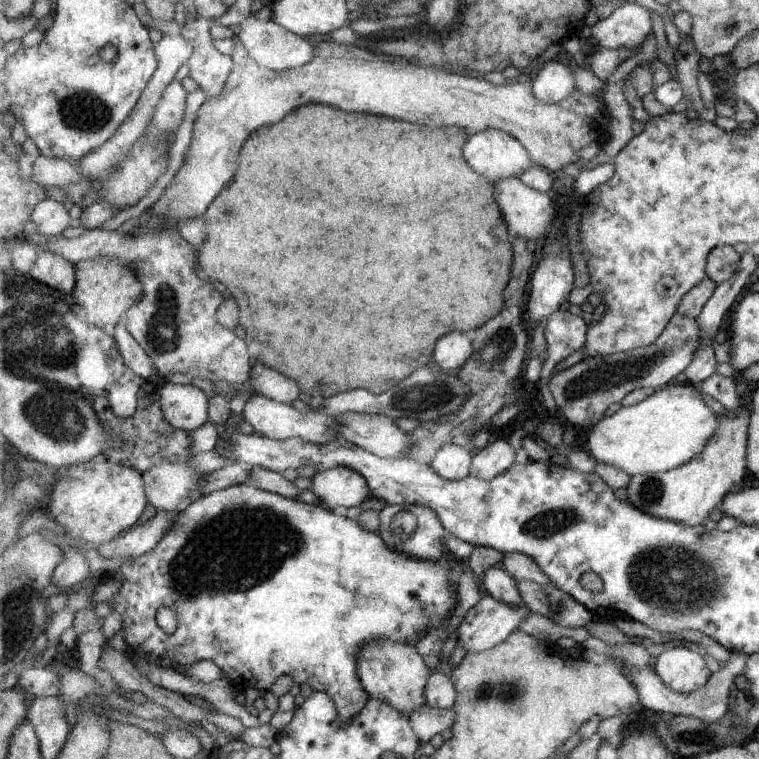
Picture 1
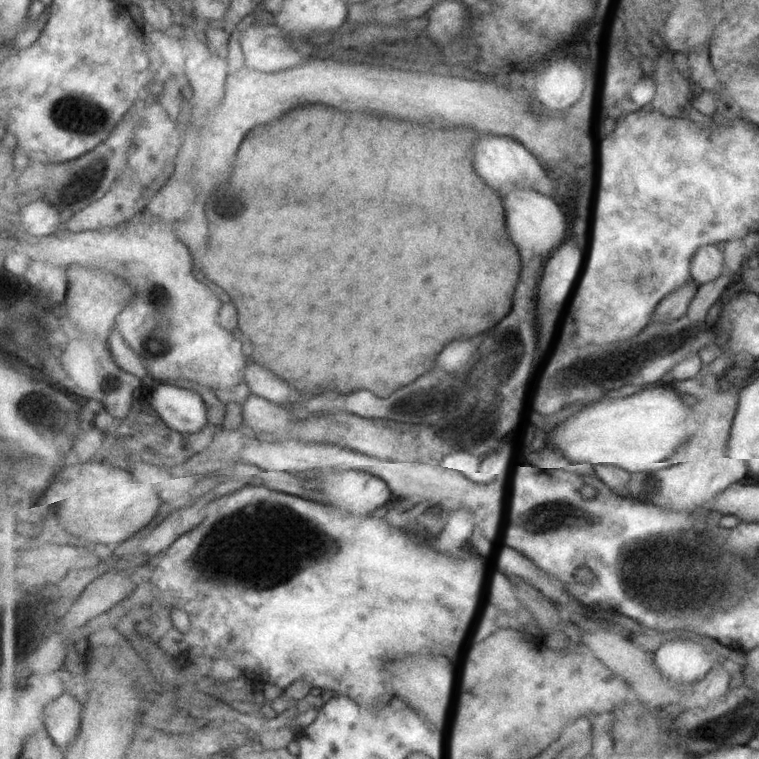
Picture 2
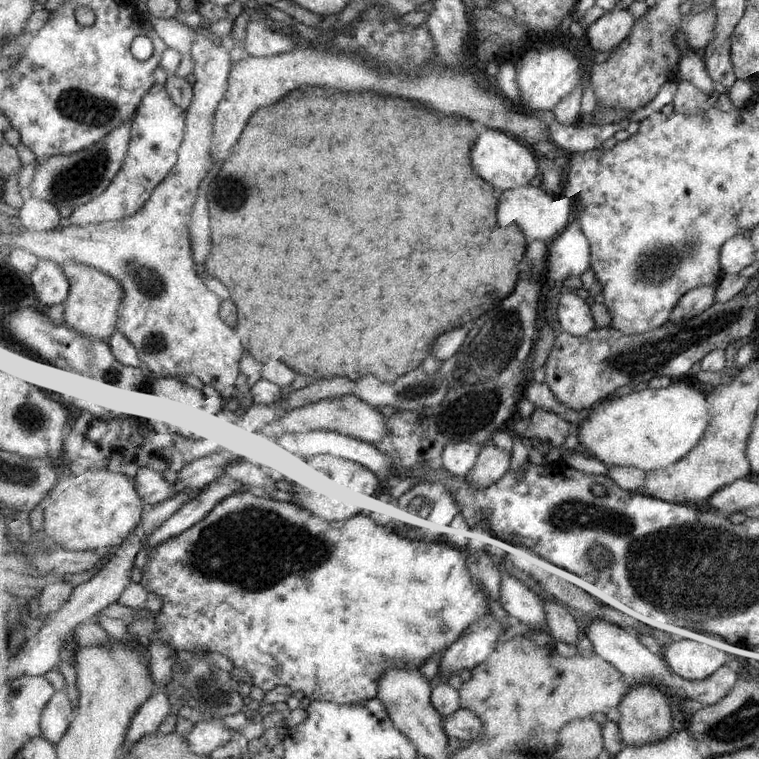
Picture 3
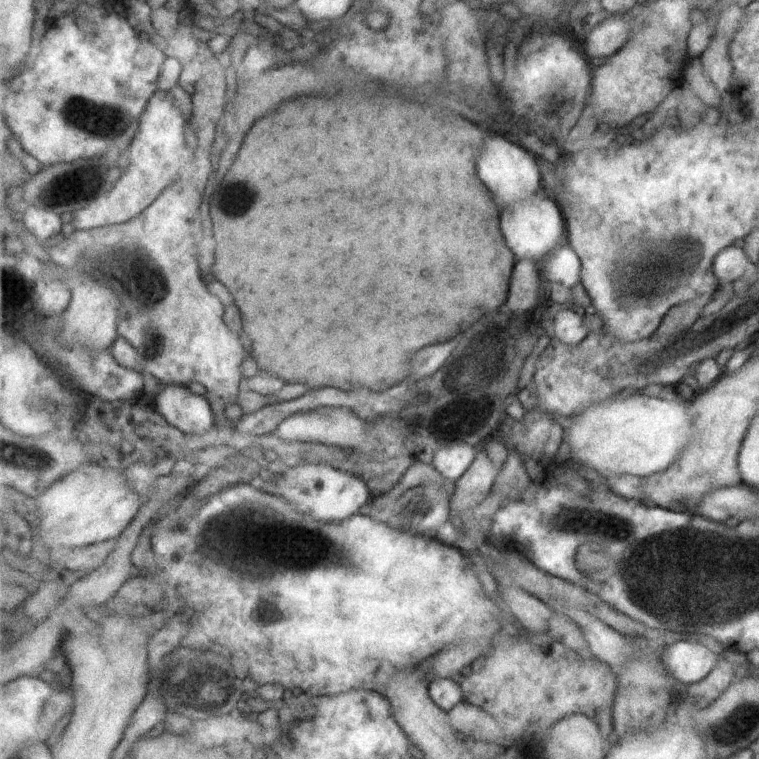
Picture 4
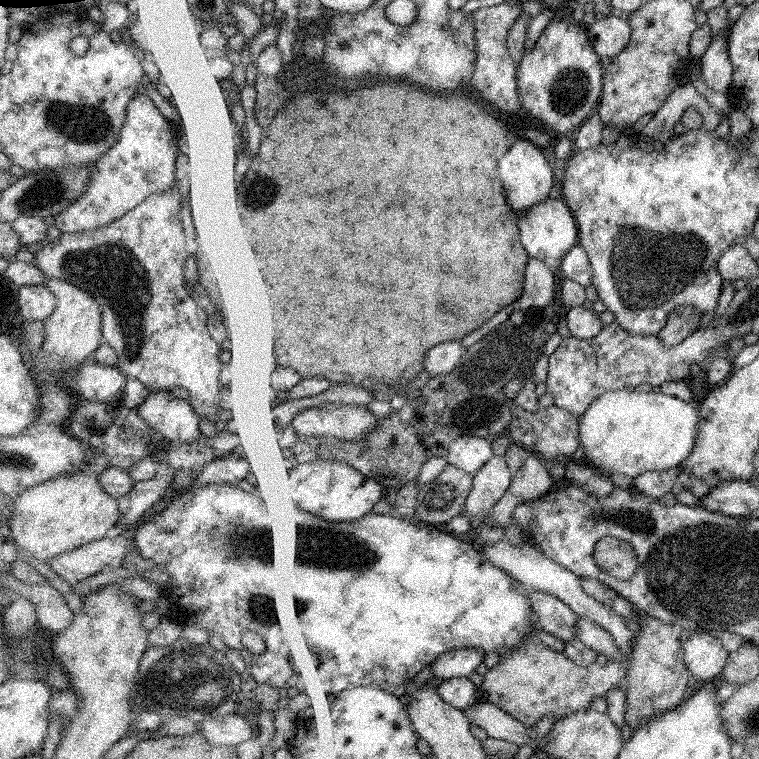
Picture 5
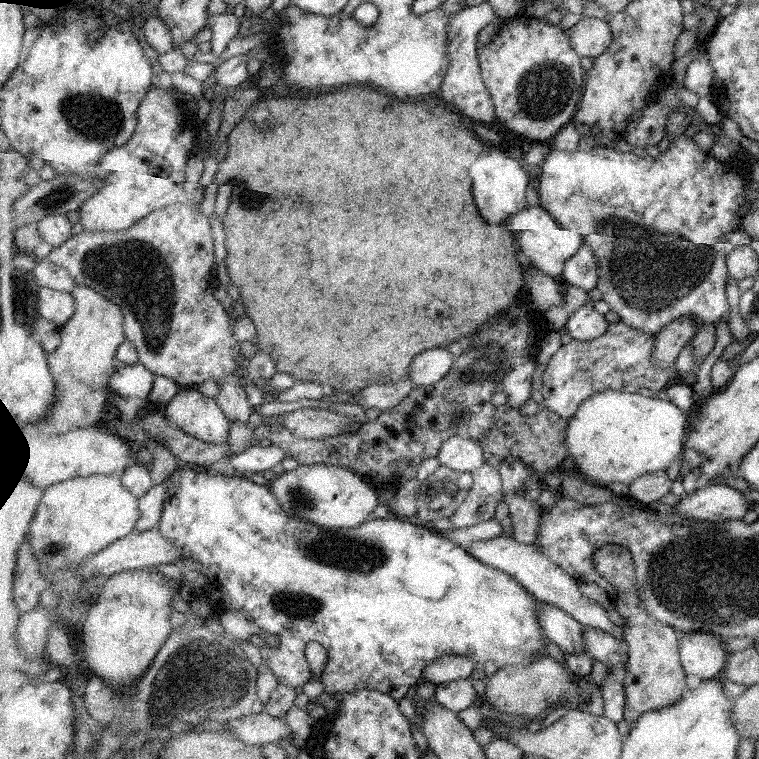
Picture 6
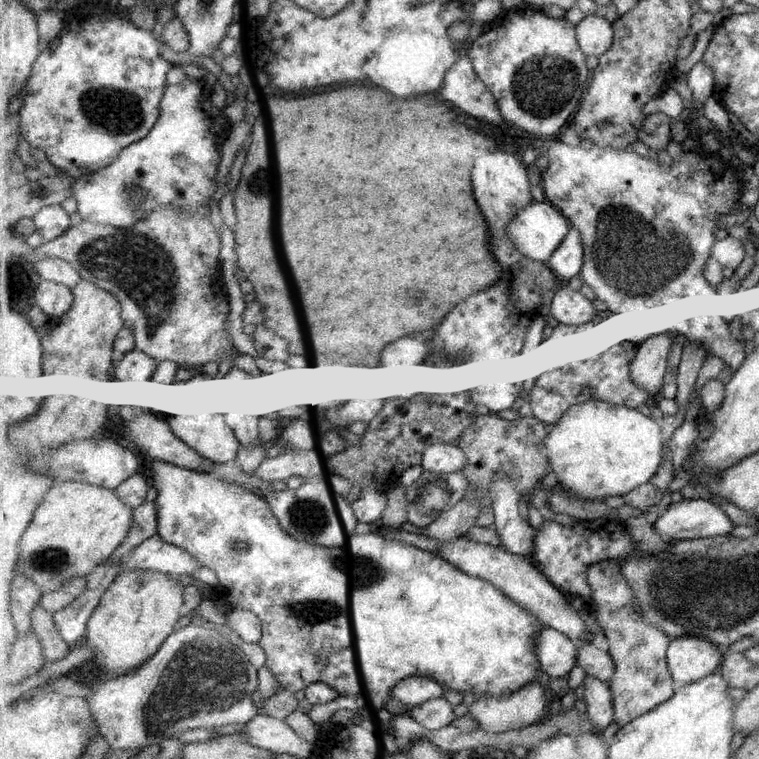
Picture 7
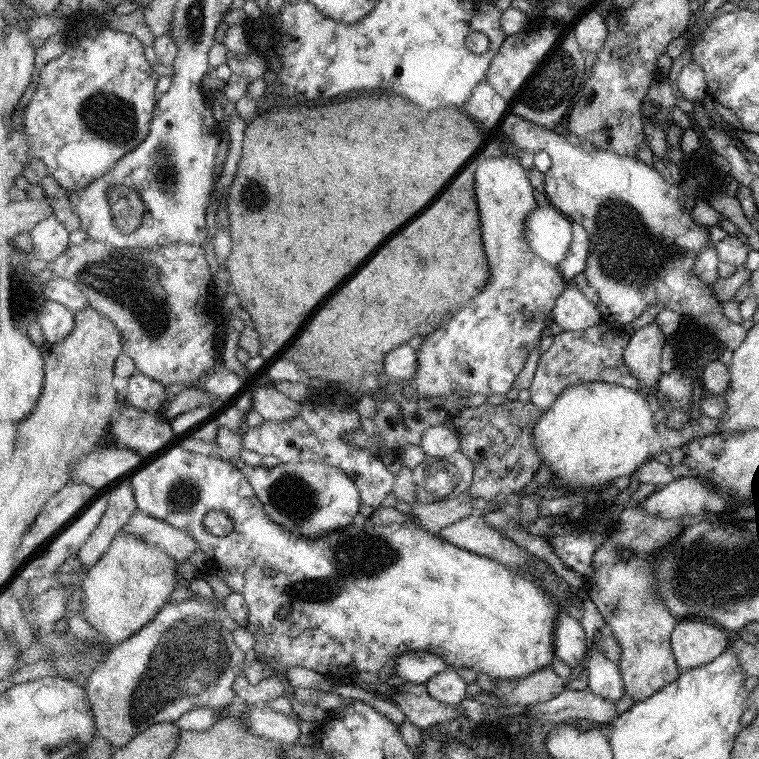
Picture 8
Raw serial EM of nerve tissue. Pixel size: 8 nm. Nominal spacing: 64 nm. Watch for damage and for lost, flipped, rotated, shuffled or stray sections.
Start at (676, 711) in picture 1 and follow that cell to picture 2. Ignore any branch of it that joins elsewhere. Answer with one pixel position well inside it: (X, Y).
(648, 681)

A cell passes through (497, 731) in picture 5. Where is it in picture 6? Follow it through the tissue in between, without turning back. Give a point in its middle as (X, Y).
(590, 747)

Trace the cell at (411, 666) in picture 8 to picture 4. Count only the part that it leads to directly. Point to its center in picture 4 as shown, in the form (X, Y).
(449, 663)

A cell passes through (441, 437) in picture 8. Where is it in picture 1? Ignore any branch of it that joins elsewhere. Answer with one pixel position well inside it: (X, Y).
(453, 462)

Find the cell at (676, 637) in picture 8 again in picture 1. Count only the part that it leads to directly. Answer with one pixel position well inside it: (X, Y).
(683, 669)

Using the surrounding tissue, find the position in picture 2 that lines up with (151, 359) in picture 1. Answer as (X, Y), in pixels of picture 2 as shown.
(146, 361)

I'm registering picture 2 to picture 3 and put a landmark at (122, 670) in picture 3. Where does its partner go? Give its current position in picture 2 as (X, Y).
(132, 669)

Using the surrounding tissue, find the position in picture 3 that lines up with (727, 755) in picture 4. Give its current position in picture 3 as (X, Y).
(733, 753)

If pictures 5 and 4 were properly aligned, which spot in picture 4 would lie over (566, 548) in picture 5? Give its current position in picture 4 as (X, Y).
(548, 552)

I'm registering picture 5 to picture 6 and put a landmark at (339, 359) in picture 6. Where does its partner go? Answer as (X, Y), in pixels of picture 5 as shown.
(348, 354)

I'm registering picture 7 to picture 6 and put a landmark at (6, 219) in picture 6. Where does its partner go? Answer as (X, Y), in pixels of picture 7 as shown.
(2, 210)

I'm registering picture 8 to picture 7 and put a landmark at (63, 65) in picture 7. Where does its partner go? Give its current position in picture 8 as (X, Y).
(60, 73)

